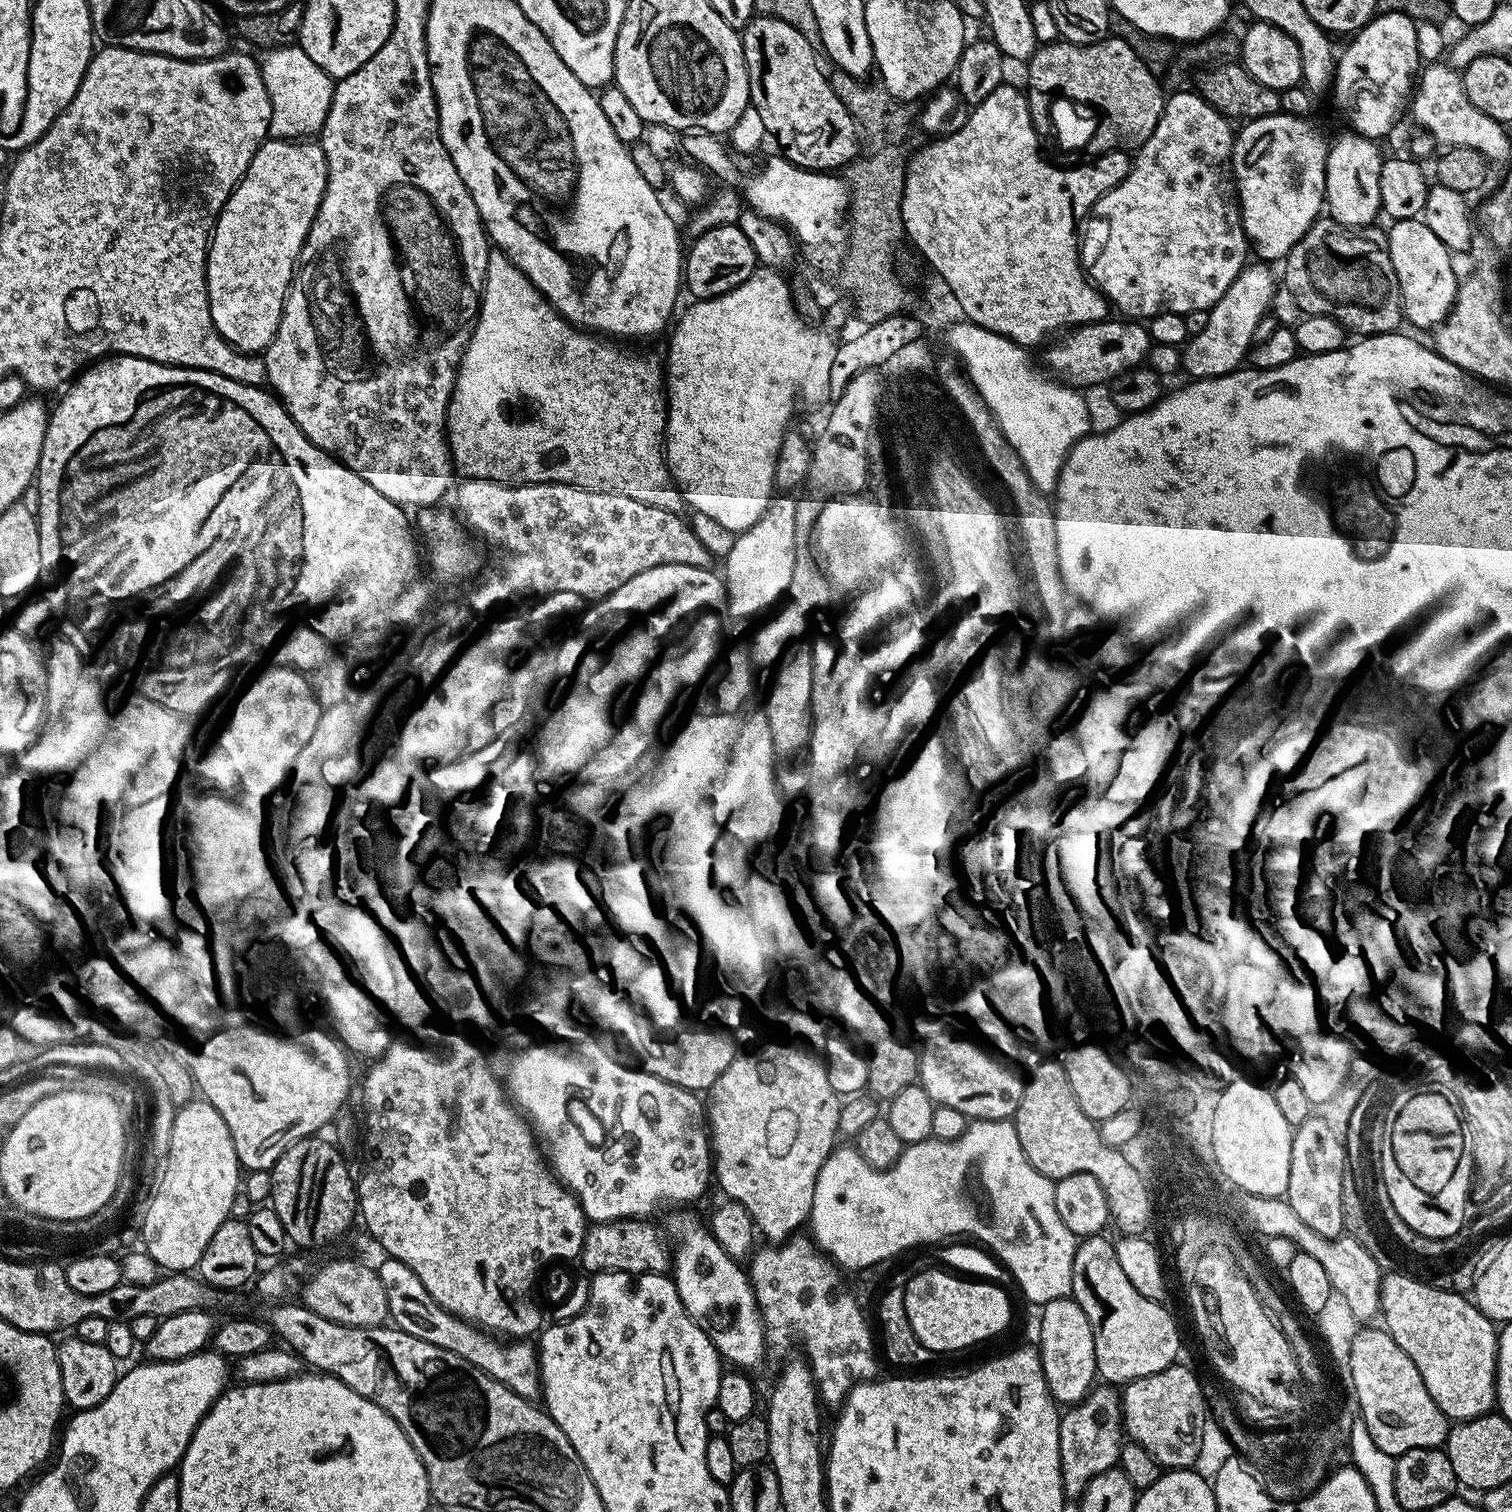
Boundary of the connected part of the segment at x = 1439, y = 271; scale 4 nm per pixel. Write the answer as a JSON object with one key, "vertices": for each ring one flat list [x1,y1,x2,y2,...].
{"vertices":[[1423,219,1398,220,1386,232,1390,262,1394,262,1394,274,1398,278,1400,297,1404,307,1404,320,1416,328,1434,330,1447,318,1456,301,1456,268,1452,265,1453,253,1426,226]]}

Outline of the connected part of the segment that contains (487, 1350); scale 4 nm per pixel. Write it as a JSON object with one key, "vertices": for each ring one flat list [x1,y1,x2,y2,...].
{"vertices":[[384,1258,378,1264,378,1271,382,1290,386,1290,388,1315,395,1327,422,1342,430,1342,442,1350,450,1350,450,1354,458,1354,458,1358,470,1362,475,1368,481,1368,483,1372,490,1374,490,1378,502,1382,524,1400,535,1401,541,1395,540,1357,537,1349,528,1345,531,1343,520,1338,505,1342,466,1320,451,1316,442,1306,438,1306,438,1302,434,1302,434,1298,430,1298,426,1286,422,1286,418,1279,418,1274,414,1274,414,1270,410,1270,410,1266,406,1266,404,1262]]}

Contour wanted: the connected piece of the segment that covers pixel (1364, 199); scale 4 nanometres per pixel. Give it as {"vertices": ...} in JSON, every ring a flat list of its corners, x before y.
{"vertices":[[1348,134,1345,140,1340,140,1330,152,1328,162,1328,177,1324,187,1324,203,1326,212,1331,219,1338,221,1347,228,1366,228,1377,223,1376,215,1381,215,1382,209,1382,166,1385,157,1380,156,1381,145,1369,136]]}

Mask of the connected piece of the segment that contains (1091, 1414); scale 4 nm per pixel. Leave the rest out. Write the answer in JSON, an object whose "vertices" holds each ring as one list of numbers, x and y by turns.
{"vertices":[[1096,1386,1080,1401,1061,1415,1059,1422,1059,1462,1064,1494,1078,1498,1098,1474,1117,1467,1121,1445,1125,1443,1124,1414,1120,1411,1120,1396,1108,1386]]}

